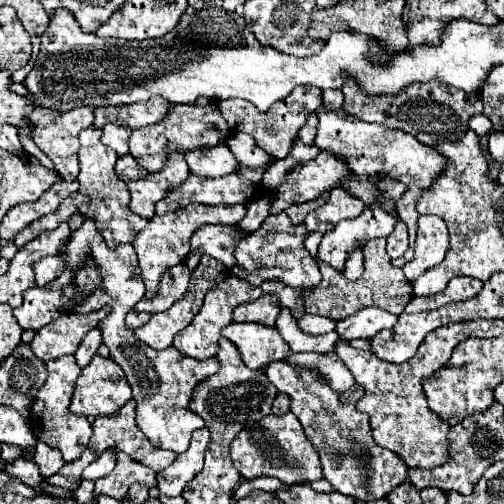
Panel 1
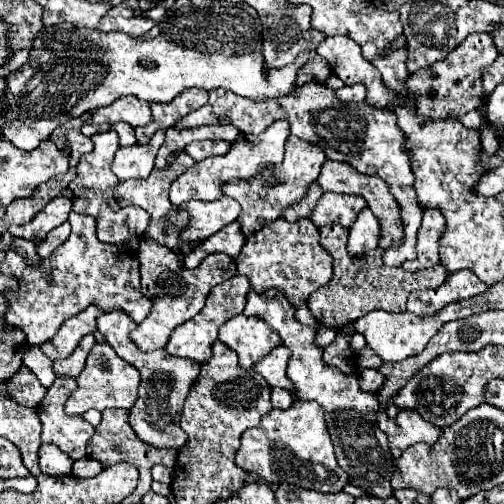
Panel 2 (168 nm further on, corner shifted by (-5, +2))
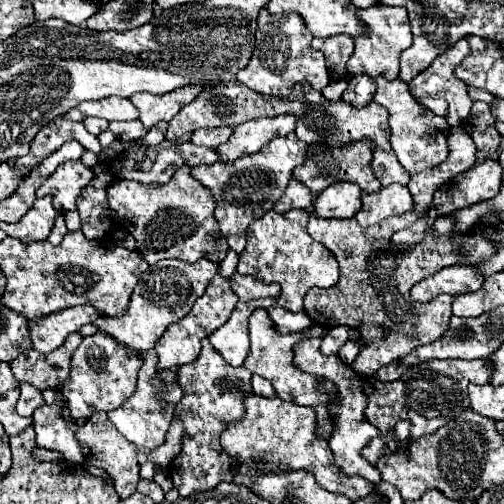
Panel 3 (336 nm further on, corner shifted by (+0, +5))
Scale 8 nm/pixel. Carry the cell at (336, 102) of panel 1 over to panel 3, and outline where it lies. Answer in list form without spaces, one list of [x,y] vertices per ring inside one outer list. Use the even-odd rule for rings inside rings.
[[[355,75],[349,79],[349,87],[343,93],[343,101],[355,107],[369,105],[375,95],[375,79],[367,75]]]

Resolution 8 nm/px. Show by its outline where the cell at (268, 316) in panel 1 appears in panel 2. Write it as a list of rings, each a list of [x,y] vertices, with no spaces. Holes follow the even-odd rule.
[[[272,288],[262,294],[250,290],[248,302],[244,308],[244,316],[260,316],[264,322],[276,330],[286,348],[290,348],[292,356],[288,360],[288,380],[294,384],[294,396],[298,400],[314,400],[324,408],[324,418],[332,436],[332,444],[336,450],[336,460],[340,468],[348,472],[350,482],[362,488],[368,496],[388,498],[392,496],[390,476],[392,476],[392,454],[388,452],[388,442],[384,432],[376,424],[376,394],[362,392],[358,380],[354,376],[344,376],[338,368],[332,368],[322,360],[322,350],[314,346],[314,336],[318,326],[310,328],[298,324],[294,318],[294,308],[288,304],[286,296],[280,290]]]

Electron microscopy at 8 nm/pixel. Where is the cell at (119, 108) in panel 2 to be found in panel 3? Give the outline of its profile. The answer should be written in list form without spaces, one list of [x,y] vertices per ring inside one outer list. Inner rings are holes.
[[[107,97],[99,101],[87,101],[77,105],[75,109],[69,109],[63,117],[71,121],[83,121],[85,117],[103,117],[107,121],[131,121],[139,119],[139,111],[129,99],[119,99],[119,97]]]

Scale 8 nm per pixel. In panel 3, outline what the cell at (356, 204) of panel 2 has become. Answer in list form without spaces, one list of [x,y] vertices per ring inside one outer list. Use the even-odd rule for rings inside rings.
[[[349,181],[329,185],[315,197],[315,213],[323,219],[351,219],[359,211],[361,193],[359,185]]]

